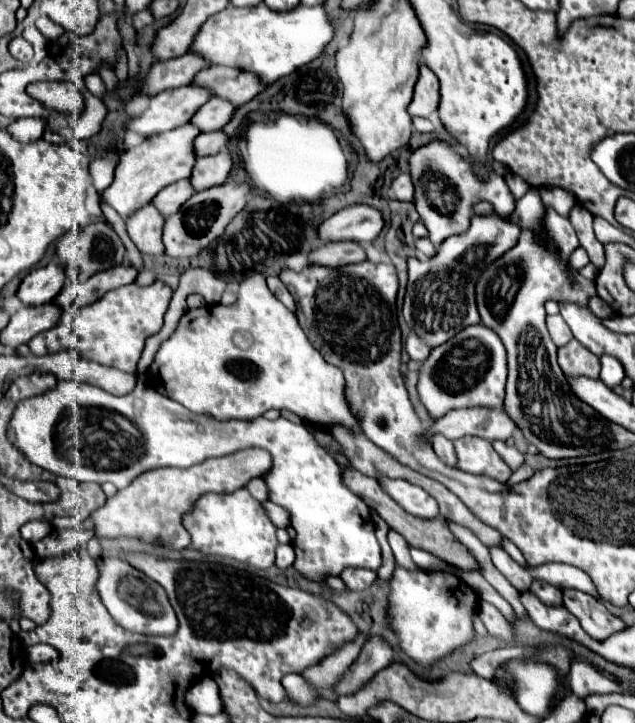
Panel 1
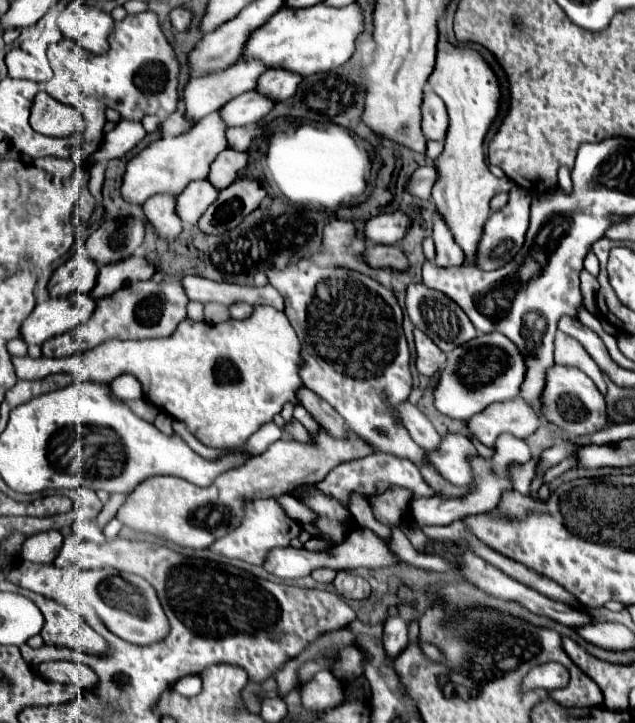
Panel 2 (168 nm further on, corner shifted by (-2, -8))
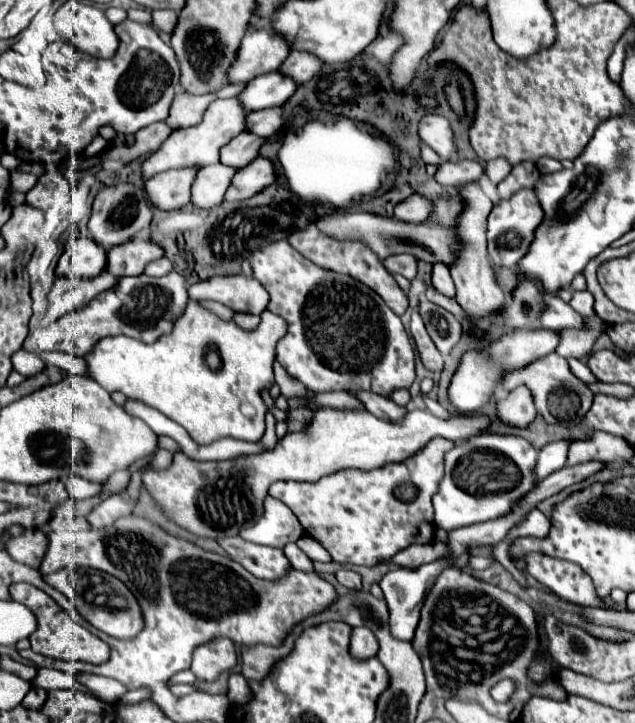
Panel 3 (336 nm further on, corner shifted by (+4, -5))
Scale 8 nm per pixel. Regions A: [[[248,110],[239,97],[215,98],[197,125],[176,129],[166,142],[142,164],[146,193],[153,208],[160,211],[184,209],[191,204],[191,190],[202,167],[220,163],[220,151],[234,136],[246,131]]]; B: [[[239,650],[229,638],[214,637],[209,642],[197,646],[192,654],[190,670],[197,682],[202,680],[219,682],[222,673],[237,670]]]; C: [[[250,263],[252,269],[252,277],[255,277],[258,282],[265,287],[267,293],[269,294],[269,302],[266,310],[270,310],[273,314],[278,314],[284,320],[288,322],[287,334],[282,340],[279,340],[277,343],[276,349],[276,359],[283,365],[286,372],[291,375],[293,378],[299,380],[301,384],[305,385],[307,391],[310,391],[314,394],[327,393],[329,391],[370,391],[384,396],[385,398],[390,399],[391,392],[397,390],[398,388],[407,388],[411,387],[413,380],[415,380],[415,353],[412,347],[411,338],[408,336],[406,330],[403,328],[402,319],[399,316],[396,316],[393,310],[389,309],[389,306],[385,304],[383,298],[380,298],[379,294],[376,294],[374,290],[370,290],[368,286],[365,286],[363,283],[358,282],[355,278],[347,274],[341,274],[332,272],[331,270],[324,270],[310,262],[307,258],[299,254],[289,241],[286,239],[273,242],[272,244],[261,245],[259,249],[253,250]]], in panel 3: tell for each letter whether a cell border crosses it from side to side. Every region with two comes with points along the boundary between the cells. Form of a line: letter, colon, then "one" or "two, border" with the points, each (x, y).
A: two, border (202, 166), (199, 164), (187, 165), (158, 171), (145, 180)
B: one
C: one

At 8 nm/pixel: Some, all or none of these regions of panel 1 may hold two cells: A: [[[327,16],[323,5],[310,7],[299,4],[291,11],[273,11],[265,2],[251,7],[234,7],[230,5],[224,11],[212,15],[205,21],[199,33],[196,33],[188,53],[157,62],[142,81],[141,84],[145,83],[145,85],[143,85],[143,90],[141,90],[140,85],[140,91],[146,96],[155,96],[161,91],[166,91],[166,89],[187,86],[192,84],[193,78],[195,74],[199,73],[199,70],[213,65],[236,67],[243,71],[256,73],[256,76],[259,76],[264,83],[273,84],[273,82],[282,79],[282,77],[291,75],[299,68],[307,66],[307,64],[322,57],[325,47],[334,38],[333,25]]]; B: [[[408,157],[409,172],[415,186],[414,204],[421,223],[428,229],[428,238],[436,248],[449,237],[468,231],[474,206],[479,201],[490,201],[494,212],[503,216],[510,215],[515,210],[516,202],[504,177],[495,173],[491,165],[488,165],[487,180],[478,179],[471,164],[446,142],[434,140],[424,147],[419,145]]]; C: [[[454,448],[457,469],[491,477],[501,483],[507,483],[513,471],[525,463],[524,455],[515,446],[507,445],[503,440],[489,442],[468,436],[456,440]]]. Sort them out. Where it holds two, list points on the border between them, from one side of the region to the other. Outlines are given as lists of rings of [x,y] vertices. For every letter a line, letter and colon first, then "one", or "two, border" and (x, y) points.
A: two, border (190, 50), (204, 57), (210, 65)
B: one
C: two, border (491, 442), (492, 448), (513, 470)

